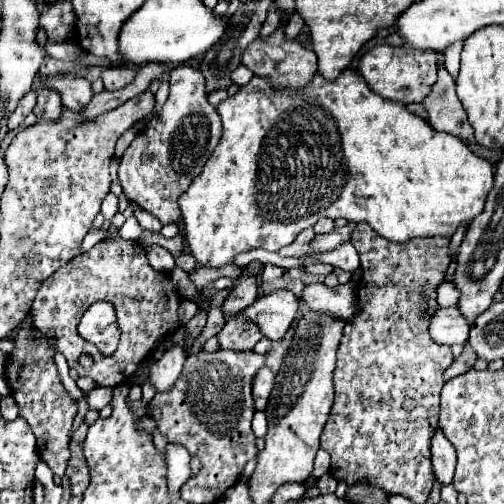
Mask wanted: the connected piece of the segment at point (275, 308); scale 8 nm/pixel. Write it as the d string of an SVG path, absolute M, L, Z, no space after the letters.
M275 290L257 298L249 308L245 308L245 316L259 324L263 336L269 340L281 340L295 320L299 310L299 298L289 290Z

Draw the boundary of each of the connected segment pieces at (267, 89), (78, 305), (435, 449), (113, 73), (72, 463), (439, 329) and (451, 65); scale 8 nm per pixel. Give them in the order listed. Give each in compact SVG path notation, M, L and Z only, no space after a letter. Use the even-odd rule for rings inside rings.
M347 68L335 82L325 80L323 76L315 76L313 84L305 88L303 92L291 92L291 90L273 90L265 78L253 76L249 84L245 84L235 96L223 100L217 106L217 112L223 120L223 136L221 142L217 144L215 152L209 156L201 176L191 182L189 190L179 196L179 206L183 214L183 238L185 244L189 246L191 256L197 260L201 266L225 266L233 264L235 256L241 252L249 252L255 248L265 248L269 252L277 252L283 246L289 246L301 230L307 226L313 226L321 216L329 218L345 218L349 222L361 224L367 222L379 236L383 236L389 242L403 244L413 238L451 238L459 226L469 226L475 216L479 216L485 208L487 196L493 188L495 176L493 176L493 164L487 160L475 156L461 138L447 134L447 132L437 132L433 130L421 116L415 116L405 110L403 104L385 100L377 96L375 92L369 90L365 84L363 76L357 70Z
M121 236L101 240L89 252L75 256L49 276L37 292L31 308L33 326L41 332L51 332L55 348L67 358L69 368L75 368L79 376L89 376L97 386L119 386L125 382L135 368L151 354L155 344L171 336L179 328L177 316L179 296L173 288L169 274L157 272L149 266L143 246L139 242L123 240ZM93 302L111 302L117 312L117 324L121 330L119 348L113 356L103 356L95 344L79 336L77 324ZM87 352L93 356L93 368L85 370L79 366L79 356Z
M437 428L433 432L433 438L431 438L431 458L433 458L435 478L441 484L449 484L453 480L453 472L455 472L455 448L445 438L441 428Z
M111 66L111 68L105 68L101 72L101 78L103 78L103 84L105 84L107 90L119 90L119 88L125 88L127 84L131 84L135 74L137 74L135 68Z
M73 456L69 460L69 466L67 466L67 476L71 480L71 488L73 488L73 494L83 494L85 488L89 486L89 468L85 464L85 458L83 456Z
M457 306L437 308L437 312L429 320L429 336L435 344L443 346L463 344L469 338L469 326Z
M455 42L455 44L451 44L451 46L443 52L443 56L445 56L443 66L451 72L453 78L457 78L457 72L459 72L459 54L461 54L461 46L463 46L463 42Z

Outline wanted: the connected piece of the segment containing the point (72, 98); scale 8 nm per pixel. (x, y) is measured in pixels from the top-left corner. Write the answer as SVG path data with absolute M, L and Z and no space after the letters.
M53 76L45 78L43 84L57 90L61 94L63 106L73 112L81 112L93 98L91 82L81 76Z

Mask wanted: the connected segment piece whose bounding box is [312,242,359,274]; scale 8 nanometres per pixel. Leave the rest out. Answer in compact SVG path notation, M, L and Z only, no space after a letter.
M351 242L341 244L341 246L335 248L333 252L313 254L312 256L324 263L331 264L333 267L338 267L346 272L350 272L351 274L359 270L359 256L357 256L357 250L353 248Z

